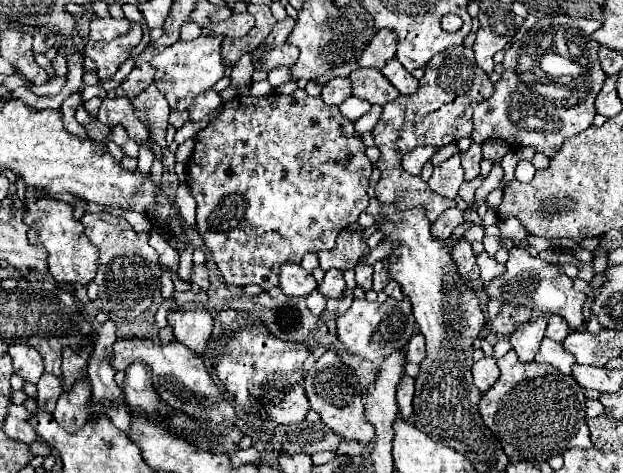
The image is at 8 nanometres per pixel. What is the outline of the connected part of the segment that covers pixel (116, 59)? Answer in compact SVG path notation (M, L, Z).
M132 24L128 34L118 36L116 40L110 40L110 42L90 40L86 44L86 56L96 62L98 78L102 82L114 78L114 74L118 72L118 66L132 54L132 50L140 44L140 40L142 40L140 24Z

